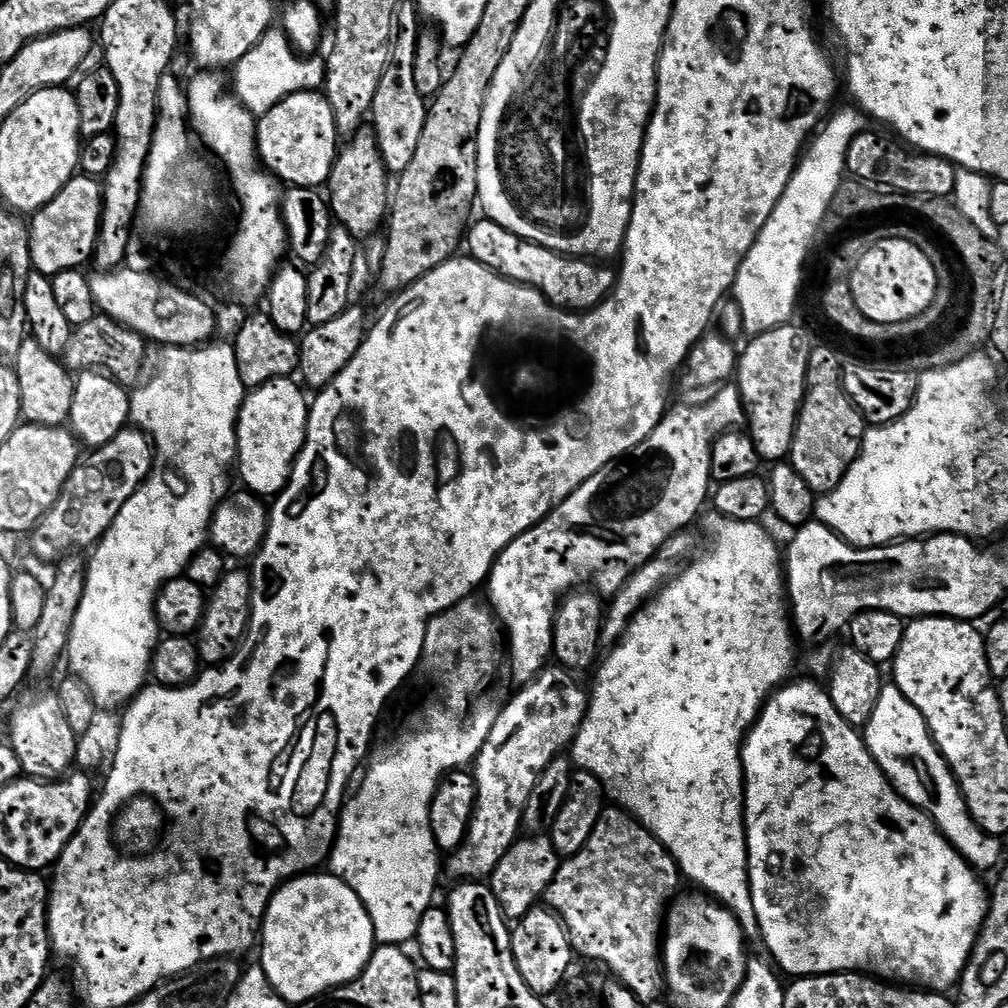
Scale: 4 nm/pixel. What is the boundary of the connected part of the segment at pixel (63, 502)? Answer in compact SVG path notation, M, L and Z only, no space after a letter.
M135 426L123 428L117 436L110 438L106 446L95 449L88 461L85 459L76 465L72 476L65 482L64 489L51 509L44 513L36 527L30 533L32 552L40 560L55 560L75 553L78 548L91 549L99 544L100 539L107 534L114 518L118 518L118 510L130 502L130 498L147 482L154 471L154 445L148 438L147 432L141 432Z

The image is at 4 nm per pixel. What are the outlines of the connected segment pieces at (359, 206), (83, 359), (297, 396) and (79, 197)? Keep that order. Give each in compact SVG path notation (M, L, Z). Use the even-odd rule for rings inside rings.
M360 130L351 137L348 145L339 149L332 173L326 185L326 199L335 223L355 238L372 238L381 231L390 212L390 173L376 145L376 134Z
M98 314L90 318L90 322L82 322L73 327L72 337L66 346L62 363L73 374L95 370L111 376L120 384L132 386L141 379L140 371L144 368L144 347L146 347L144 337L114 322L110 317Z
M283 376L251 389L240 407L235 463L238 468L240 464L243 487L261 498L280 495L280 491L288 484L294 462L306 442L310 400L304 397L305 389L294 381Z
M77 174L49 204L42 206L31 217L28 237L32 267L37 273L49 278L62 274L66 270L83 269L84 263L93 259L96 250L96 239L100 237L100 213L102 211L102 184L99 179Z

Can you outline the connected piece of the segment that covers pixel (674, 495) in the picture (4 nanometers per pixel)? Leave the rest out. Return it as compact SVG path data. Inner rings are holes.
M729 382L717 388L716 395L713 396L710 402L695 406L679 407L674 409L673 412L671 409L664 419L661 420L660 425L634 451L621 459L615 460L613 464L606 465L602 470L598 470L598 474L594 474L594 478L582 482L582 486L578 486L578 490L574 490L574 494L567 496L546 519L535 524L528 532L523 532L518 538L514 538L514 542L510 542L510 546L506 546L504 553L493 564L492 572L488 575L486 581L486 589L488 588L486 600L498 621L499 627L502 629L503 635L506 637L506 656L507 659L508 656L512 659L512 676L517 680L517 685L529 684L539 672L543 672L545 668L549 667L550 661L553 659L552 627L556 621L556 610L565 596L581 586L591 585L601 597L612 598L643 564L647 563L648 560L652 559L659 552L669 539L677 533L683 533L688 528L687 524L694 523L696 515L703 510L704 503L707 500L709 503L710 489L714 484L711 474L712 446L717 437L726 432L739 429L746 420L744 404L740 401L740 391L737 390L735 383Z

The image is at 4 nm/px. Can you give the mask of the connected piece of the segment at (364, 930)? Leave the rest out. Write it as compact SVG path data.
M320 870L315 874L301 874L281 884L277 888L276 893L272 895L272 901L269 902L268 909L264 915L264 926L260 929L258 937L258 953L260 952L258 964L259 967L264 969L270 986L284 999L285 1005L292 1006L292 1004L304 1004L307 1000L319 1001L325 994L342 987L343 984L356 980L360 976L360 971L370 962L372 953L376 951L377 947L374 922L370 918L366 906L362 906L362 898L358 898L358 894L354 894L354 890L350 890L350 886L346 886L346 882L342 882L337 876Z

